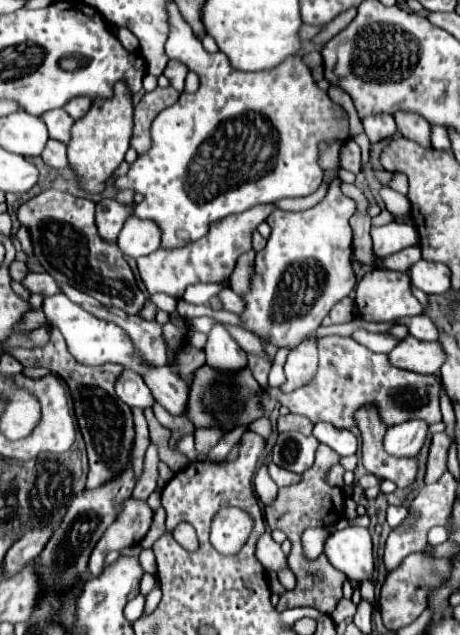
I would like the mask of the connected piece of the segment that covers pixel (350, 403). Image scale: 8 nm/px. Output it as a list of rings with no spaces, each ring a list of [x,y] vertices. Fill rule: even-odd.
[[[325,336],[319,340],[319,368],[315,378],[293,390],[291,394],[279,392],[279,388],[267,386],[267,374],[271,370],[271,360],[278,351],[278,348],[263,342],[267,359],[249,356],[249,370],[255,376],[255,380],[267,388],[267,392],[279,400],[283,406],[287,406],[293,414],[307,416],[311,422],[329,422],[337,428],[351,428],[355,426],[353,414],[357,408],[365,404],[375,404],[381,412],[381,418],[389,424],[401,424],[405,420],[421,418],[429,424],[441,422],[439,412],[439,394],[441,394],[441,380],[433,374],[415,374],[409,370],[401,370],[389,364],[387,354],[375,354],[363,344],[355,342],[353,338],[343,336]]]

